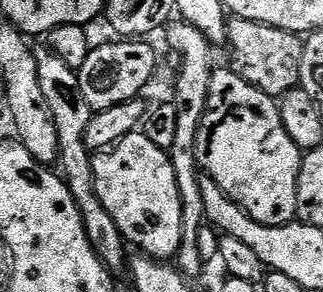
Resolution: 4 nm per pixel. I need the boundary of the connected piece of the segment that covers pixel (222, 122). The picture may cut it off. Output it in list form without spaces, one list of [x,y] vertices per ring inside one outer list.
[[[233,69],[226,71],[215,70],[211,77],[211,85],[208,89],[206,111],[203,113],[202,120],[199,125],[198,141],[197,141],[197,162],[200,164],[201,170],[205,174],[210,175],[216,181],[216,185],[220,185],[220,189],[224,189],[224,193],[232,200],[236,201],[236,205],[240,205],[247,213],[258,223],[264,225],[272,225],[273,227],[283,227],[286,223],[295,222],[298,214],[298,206],[296,205],[296,193],[298,192],[298,174],[300,173],[300,165],[302,164],[303,150],[292,141],[292,137],[288,137],[288,129],[284,129],[284,121],[278,112],[278,103],[269,95],[265,95],[260,89],[256,89],[252,85],[248,85],[248,81],[244,81],[238,76]]]

